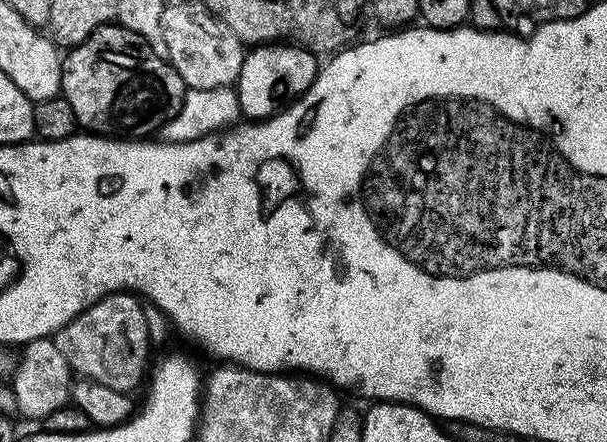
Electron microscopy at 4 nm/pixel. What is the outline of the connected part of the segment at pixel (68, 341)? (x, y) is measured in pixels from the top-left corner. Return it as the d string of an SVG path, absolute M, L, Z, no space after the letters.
M133 293L105 295L52 337L56 349L64 353L71 372L91 383L108 385L108 389L134 393L144 383L142 366L150 355L150 327L139 296Z

